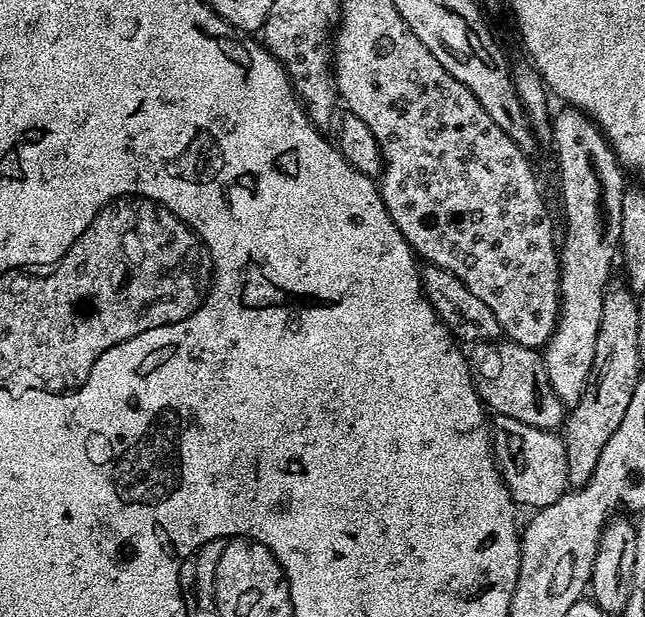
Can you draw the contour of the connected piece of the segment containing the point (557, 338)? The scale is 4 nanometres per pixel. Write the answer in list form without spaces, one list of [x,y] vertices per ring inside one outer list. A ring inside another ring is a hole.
[[[571,106],[561,107],[561,112],[551,117],[550,145],[556,151],[556,172],[560,175],[560,200],[564,203],[564,240],[559,241],[560,257],[560,312],[556,315],[556,328],[542,349],[546,374],[554,394],[560,396],[565,406],[578,402],[588,381],[594,362],[594,342],[598,336],[598,322],[602,322],[604,287],[612,273],[612,263],[618,260],[620,227],[622,226],[622,198],[626,191],[625,173],[618,165],[600,127],[585,112]]]

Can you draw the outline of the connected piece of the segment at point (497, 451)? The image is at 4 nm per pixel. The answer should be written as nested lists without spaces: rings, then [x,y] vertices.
[[[495,415],[490,428],[497,468],[515,505],[535,510],[553,505],[568,488],[563,439],[549,429],[532,427],[517,419]]]

